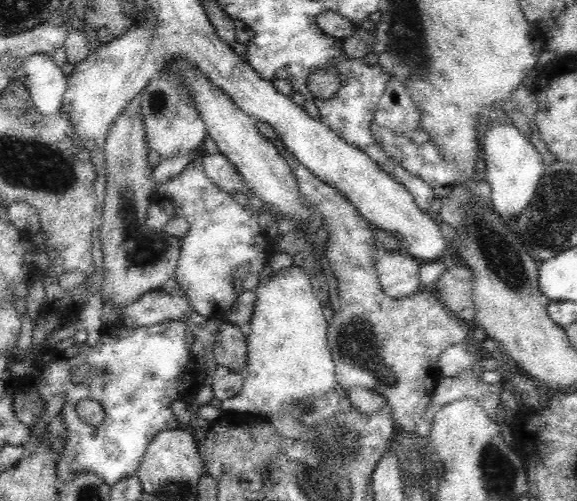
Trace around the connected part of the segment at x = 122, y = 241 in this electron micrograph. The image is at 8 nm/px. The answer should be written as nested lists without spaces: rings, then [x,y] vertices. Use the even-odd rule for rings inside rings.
[[[140,97],[126,105],[110,126],[102,146],[105,156],[106,193],[103,215],[97,223],[103,254],[103,305],[123,307],[141,295],[159,289],[174,276],[181,253],[180,239],[163,239],[163,231],[147,233],[145,218],[156,198],[156,185],[147,162],[150,148],[140,111]]]

